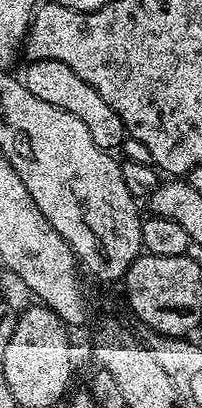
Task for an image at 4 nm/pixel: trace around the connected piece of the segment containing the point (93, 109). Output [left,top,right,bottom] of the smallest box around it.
[23,59,127,152]

